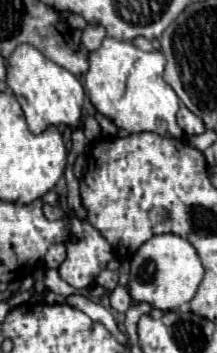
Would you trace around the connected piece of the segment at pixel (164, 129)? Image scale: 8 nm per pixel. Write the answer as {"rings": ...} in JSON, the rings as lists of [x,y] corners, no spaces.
{"rings":[[[106,36],[102,46],[88,54],[88,64],[90,70],[84,76],[84,90],[102,116],[128,132],[156,132],[160,136],[182,138],[184,132],[176,122],[180,100],[172,86],[164,82],[166,60],[162,52],[144,52],[132,42]]]}

